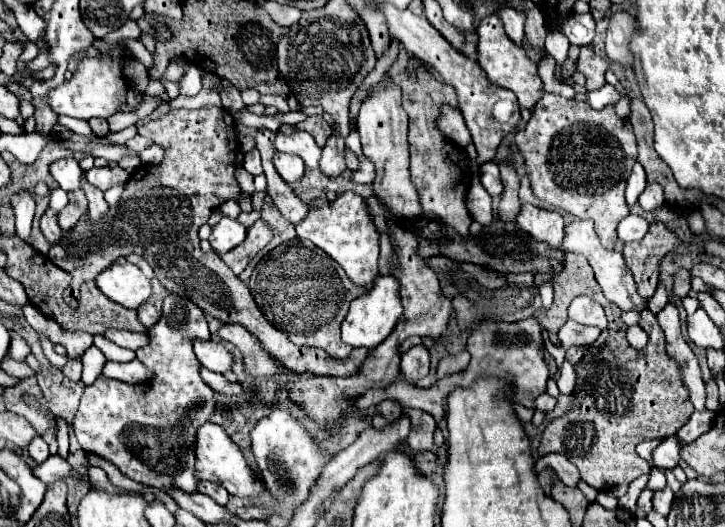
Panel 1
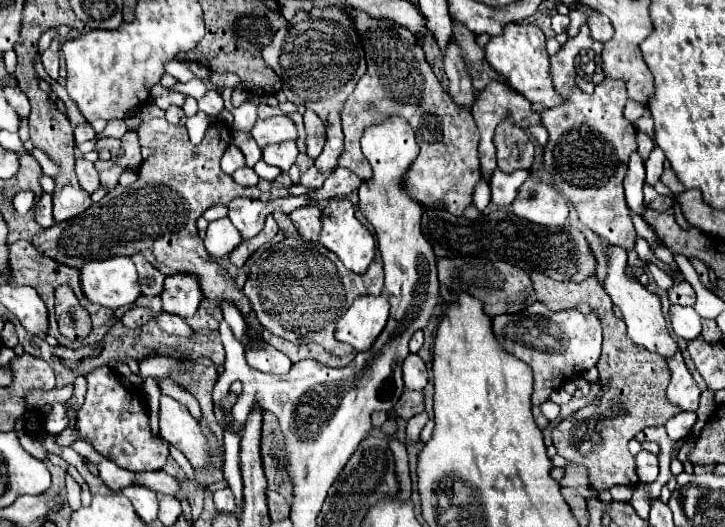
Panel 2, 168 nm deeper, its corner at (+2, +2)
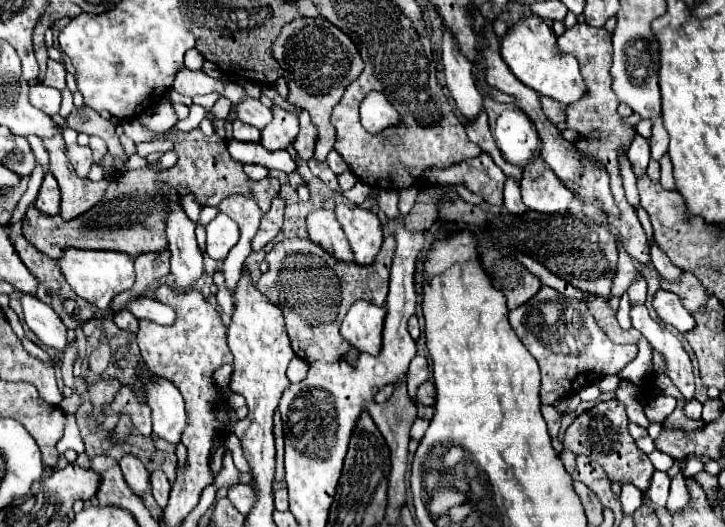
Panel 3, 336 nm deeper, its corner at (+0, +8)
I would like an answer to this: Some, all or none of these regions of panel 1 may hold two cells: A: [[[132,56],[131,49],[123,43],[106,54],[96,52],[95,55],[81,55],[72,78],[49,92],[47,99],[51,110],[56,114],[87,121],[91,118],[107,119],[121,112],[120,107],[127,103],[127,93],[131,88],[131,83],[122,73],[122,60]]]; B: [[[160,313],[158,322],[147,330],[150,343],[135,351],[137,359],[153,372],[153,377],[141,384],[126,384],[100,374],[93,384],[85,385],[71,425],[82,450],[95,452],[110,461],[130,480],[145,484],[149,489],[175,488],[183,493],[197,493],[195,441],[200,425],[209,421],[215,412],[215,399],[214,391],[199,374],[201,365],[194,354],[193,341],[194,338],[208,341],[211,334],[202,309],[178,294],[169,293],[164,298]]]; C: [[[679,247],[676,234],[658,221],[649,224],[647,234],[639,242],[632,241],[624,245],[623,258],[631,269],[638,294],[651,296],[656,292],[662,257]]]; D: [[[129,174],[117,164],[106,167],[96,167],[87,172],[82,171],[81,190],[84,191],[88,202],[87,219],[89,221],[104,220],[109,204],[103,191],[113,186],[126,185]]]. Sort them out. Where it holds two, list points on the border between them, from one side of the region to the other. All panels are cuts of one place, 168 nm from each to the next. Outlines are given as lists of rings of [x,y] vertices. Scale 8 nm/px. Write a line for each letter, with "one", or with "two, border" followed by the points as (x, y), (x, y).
A: one
B: one
C: one
D: two, border (86, 172), (87, 180), (102, 191)

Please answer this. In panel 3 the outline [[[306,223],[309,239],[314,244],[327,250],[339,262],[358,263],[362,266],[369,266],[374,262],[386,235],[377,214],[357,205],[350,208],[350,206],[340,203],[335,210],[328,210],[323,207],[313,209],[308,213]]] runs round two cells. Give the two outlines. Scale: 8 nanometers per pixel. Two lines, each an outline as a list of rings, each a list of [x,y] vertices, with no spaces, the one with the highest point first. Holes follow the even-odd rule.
[[[341,203],[336,206],[335,213],[338,222],[342,225],[342,229],[344,229],[346,239],[351,246],[352,253],[354,253],[356,263],[362,266],[372,264],[382,247],[382,241],[386,235],[386,232],[383,231],[380,218],[378,218],[376,213],[366,210],[366,208],[361,208],[357,205],[354,208],[350,208],[350,206]]]
[[[313,209],[307,216],[309,239],[332,254],[335,260],[343,263],[356,263],[354,253],[346,239],[342,225],[338,222],[335,210]]]

